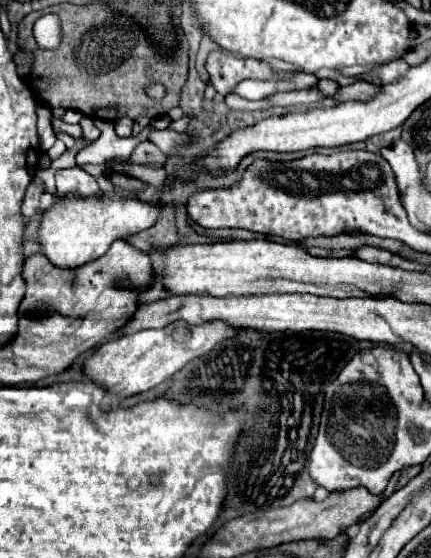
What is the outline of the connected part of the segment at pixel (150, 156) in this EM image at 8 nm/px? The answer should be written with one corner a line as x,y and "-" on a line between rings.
145,140
133,150
131,162
143,164
143,166
149,166
149,168
163,168
165,162
167,162
167,156
151,140

